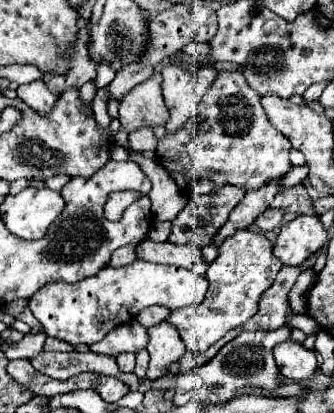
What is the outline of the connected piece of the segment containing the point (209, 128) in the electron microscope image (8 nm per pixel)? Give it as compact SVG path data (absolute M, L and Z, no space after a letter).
M218 72L202 102L206 106L204 114L198 114L176 132L166 132L156 148L158 162L182 192L190 194L196 184L206 180L254 190L290 170L288 150L292 146L288 138L268 122L260 96L244 82L240 72Z

